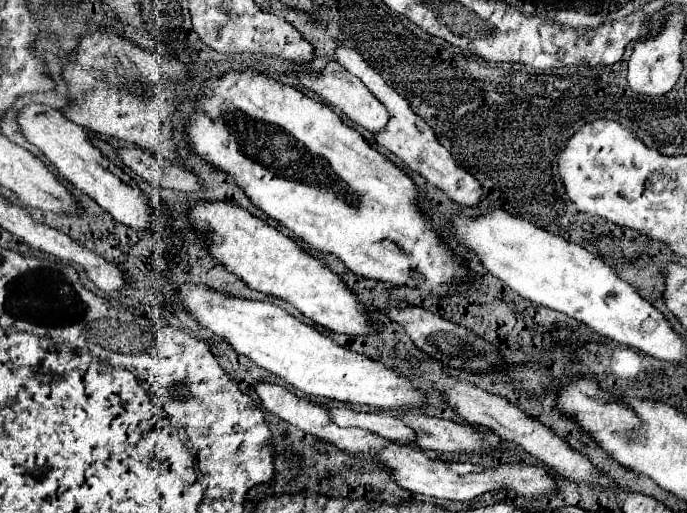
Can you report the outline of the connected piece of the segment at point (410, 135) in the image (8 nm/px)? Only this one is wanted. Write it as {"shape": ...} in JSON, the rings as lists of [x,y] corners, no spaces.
{"shape":[[[338,45],[336,47],[336,61],[346,71],[350,71],[352,75],[356,75],[370,89],[370,93],[374,93],[374,97],[390,113],[388,125],[380,133],[374,133],[376,145],[380,145],[380,147],[388,149],[390,153],[394,153],[396,157],[400,157],[408,165],[408,169],[420,173],[428,183],[432,183],[434,187],[438,187],[440,191],[444,191],[454,203],[462,205],[462,207],[476,207],[480,203],[480,199],[482,199],[482,187],[480,187],[480,183],[466,169],[462,169],[462,167],[456,165],[456,161],[452,159],[452,155],[448,153],[448,149],[444,149],[436,141],[436,135],[432,133],[432,127],[428,127],[428,123],[424,119],[420,119],[418,115],[412,113],[408,101],[404,101],[404,97],[400,97],[394,89],[390,89],[384,83],[384,79],[354,49],[350,49],[346,45]]]}

